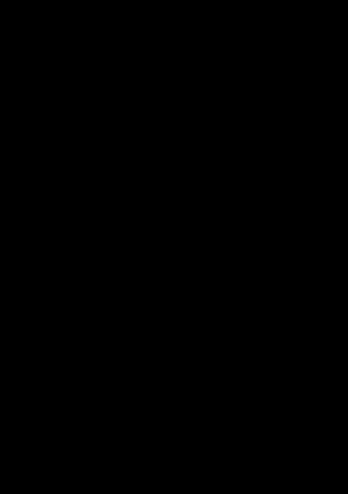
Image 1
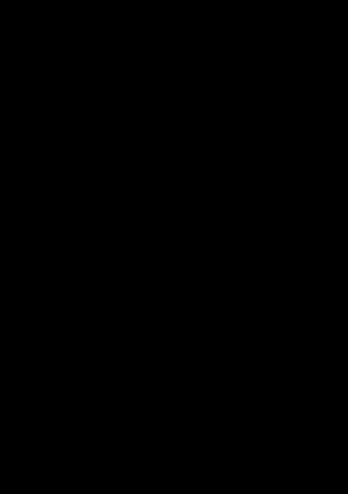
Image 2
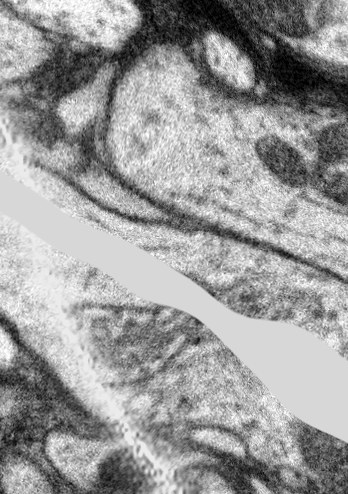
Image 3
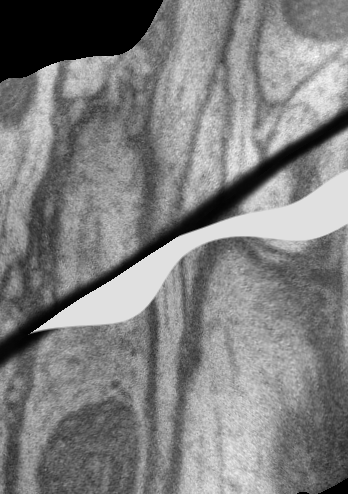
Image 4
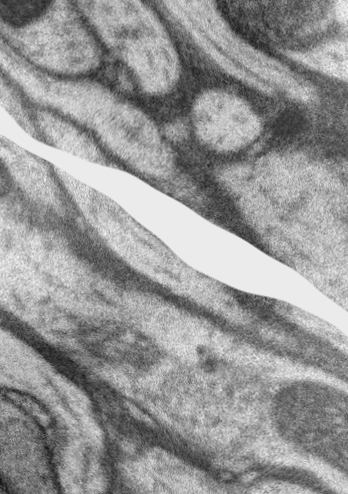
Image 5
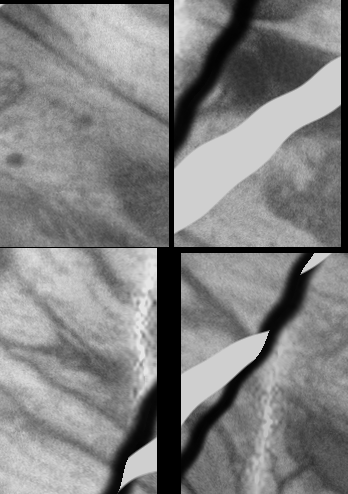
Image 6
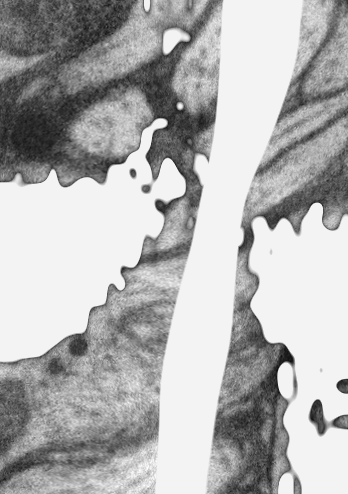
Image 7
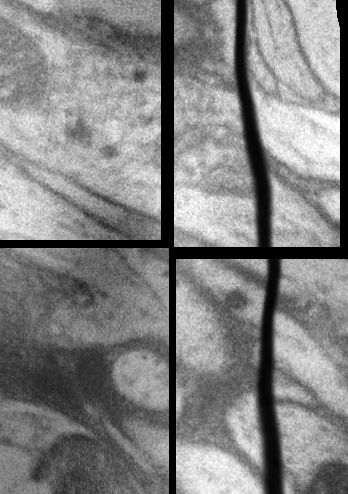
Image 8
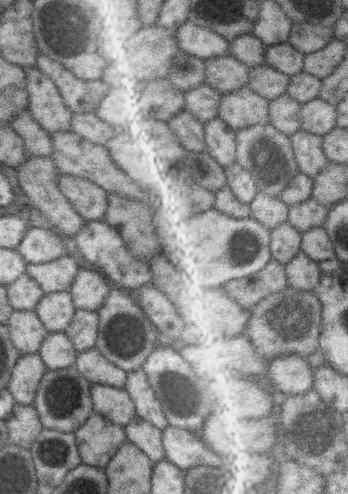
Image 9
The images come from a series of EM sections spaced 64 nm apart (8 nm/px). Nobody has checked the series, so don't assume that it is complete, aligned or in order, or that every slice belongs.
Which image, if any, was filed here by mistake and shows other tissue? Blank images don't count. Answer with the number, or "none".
9

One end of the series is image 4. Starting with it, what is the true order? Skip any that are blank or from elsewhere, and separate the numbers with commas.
4, 5, 7, 8, 6, 3

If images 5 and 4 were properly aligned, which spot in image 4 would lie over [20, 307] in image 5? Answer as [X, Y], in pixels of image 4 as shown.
[77, 160]

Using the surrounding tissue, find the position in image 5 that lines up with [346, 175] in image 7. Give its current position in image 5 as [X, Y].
[27, 176]

